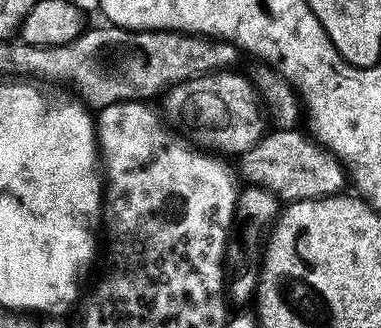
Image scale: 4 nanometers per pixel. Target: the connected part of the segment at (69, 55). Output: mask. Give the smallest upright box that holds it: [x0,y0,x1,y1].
[26,25,240,111]

